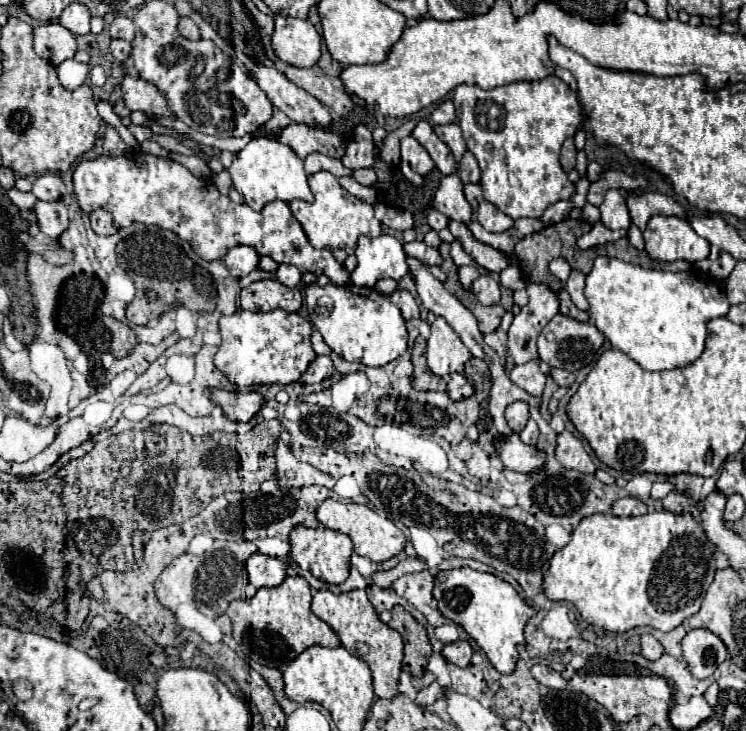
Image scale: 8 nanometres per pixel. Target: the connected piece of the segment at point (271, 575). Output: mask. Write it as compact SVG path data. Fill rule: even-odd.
M255 553L245 563L251 585L259 587L277 587L287 577L287 563L263 553Z

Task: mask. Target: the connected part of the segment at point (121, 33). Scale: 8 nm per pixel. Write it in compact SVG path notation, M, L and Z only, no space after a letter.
M117 15L115 21L109 25L109 35L113 39L125 39L125 41L133 41L135 37L135 25L127 15Z

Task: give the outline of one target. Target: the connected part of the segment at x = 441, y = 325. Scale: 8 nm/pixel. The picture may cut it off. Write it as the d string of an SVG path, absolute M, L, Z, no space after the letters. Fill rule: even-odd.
M437 317L431 323L431 337L427 341L429 369L439 377L447 377L447 373L463 373L469 359L471 353L467 351L459 335L443 317Z

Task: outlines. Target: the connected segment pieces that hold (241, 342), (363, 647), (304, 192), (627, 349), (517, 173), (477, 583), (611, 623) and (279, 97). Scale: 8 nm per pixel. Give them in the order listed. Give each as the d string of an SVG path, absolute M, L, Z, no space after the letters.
M235 311L229 317L219 319L219 331L223 343L215 355L215 365L239 387L263 385L263 383L295 383L307 369L315 351L311 349L311 325L297 313L269 311L251 313Z
M329 589L313 591L313 613L323 619L341 639L341 645L355 657L363 659L371 673L373 673L373 687L375 695L381 699L393 699L399 695L399 675L401 675L401 663L403 663L403 637L399 631L385 625L375 607L371 605L367 593L363 589L355 589L349 593L331 593Z
M251 139L247 147L237 153L233 165L229 167L229 173L233 179L233 187L241 191L245 203L253 211L261 211L267 203L275 199L285 203L293 199L311 203L313 199L313 193L307 183L307 173L303 169L303 159L299 159L289 145L283 145L273 139Z
M609 257L595 259L593 269L587 275L585 297L589 301L589 313L593 315L597 329L609 339L613 349L627 353L647 371L665 371L691 365L695 359L701 357L705 349L707 323L715 317L725 317L729 313L729 303L723 287L715 279L695 269L683 273L655 271Z
M547 77L541 81L517 81L509 85L501 85L489 91L483 91L475 85L459 85L453 91L453 103L459 117L459 127L463 129L463 137L467 149L475 155L481 167L481 187L483 197L497 205L503 213L511 219L533 217L541 219L543 211L557 203L571 197L575 185L567 179L567 173L561 169L559 163L559 149L563 141L581 127L583 123L583 109L577 101L577 95L557 77Z
M469 567L441 571L435 577L433 597L439 601L439 611L453 623L461 625L467 635L475 639L475 643L485 651L487 659L499 673L511 675L515 671L519 645L525 645L523 629L527 621L537 613L537 609L529 607L507 581L491 573L473 571Z
M667 509L639 517L595 513L583 519L573 531L571 541L553 555L545 579L545 595L553 601L571 601L587 623L607 631L625 633L639 625L671 631L699 611L701 601L713 583L715 569L715 545L707 539L691 513L673 513Z
M255 63L251 71L257 79L257 85L267 93L269 101L291 121L305 123L309 127L327 127L331 123L331 115L321 107L321 103L301 87L291 83L277 69Z

